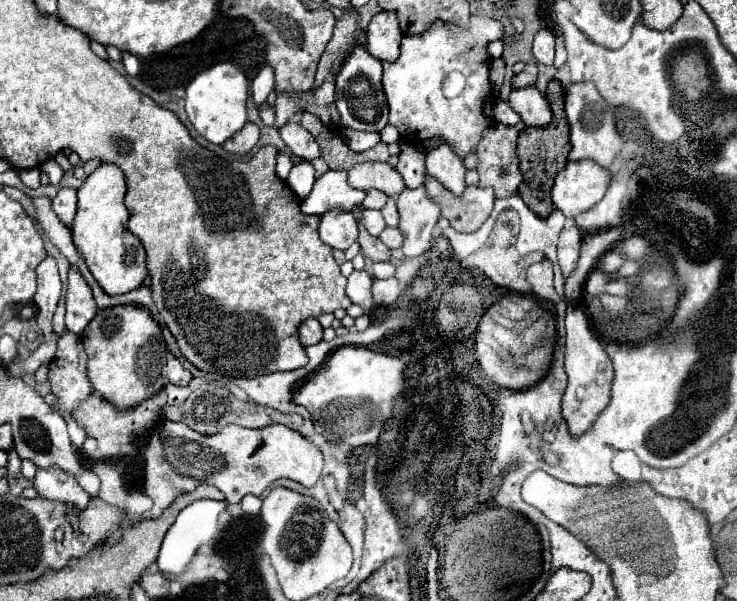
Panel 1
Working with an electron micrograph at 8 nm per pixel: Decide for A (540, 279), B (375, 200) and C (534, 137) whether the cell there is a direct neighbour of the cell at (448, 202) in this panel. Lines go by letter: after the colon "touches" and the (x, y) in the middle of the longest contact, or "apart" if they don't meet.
A: apart
B: apart
C: apart

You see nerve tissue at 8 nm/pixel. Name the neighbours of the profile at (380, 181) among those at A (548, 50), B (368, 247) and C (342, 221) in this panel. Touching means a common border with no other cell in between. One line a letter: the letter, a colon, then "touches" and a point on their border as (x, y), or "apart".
A: apart
B: apart
C: apart

